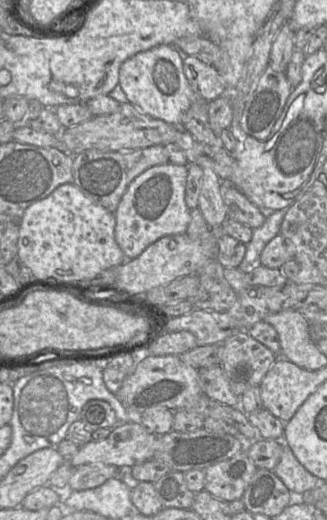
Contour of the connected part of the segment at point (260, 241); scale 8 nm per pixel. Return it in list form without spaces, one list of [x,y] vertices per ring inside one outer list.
[[[286,210],[267,212],[265,222],[260,227],[252,229],[252,238],[246,244],[245,256],[237,268],[248,273],[260,265],[260,254],[268,242],[279,234]]]

